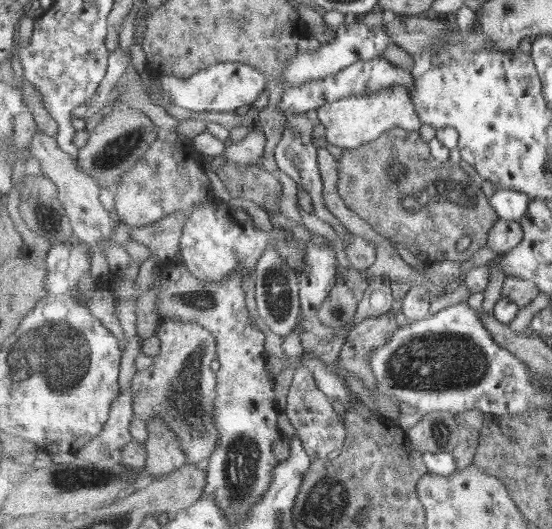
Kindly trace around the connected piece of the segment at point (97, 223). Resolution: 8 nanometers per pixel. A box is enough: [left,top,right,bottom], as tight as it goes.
[28,130,120,242]

